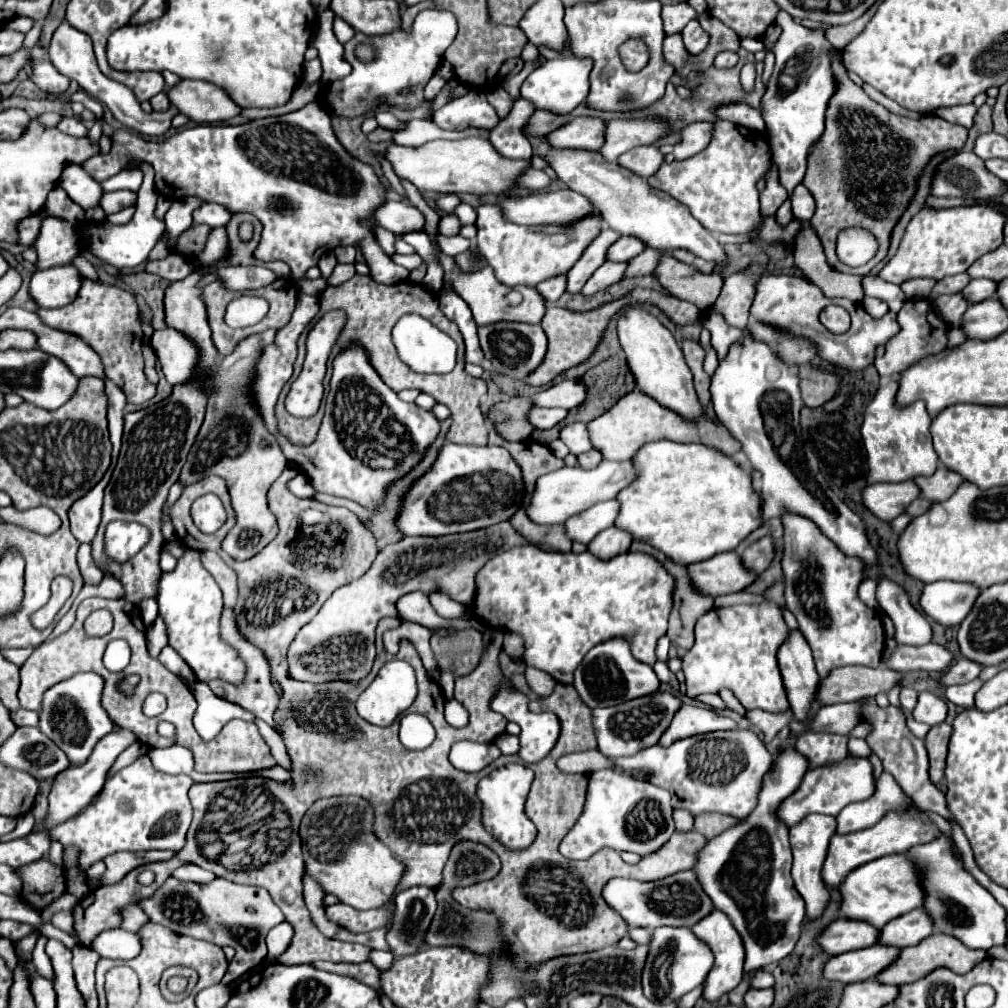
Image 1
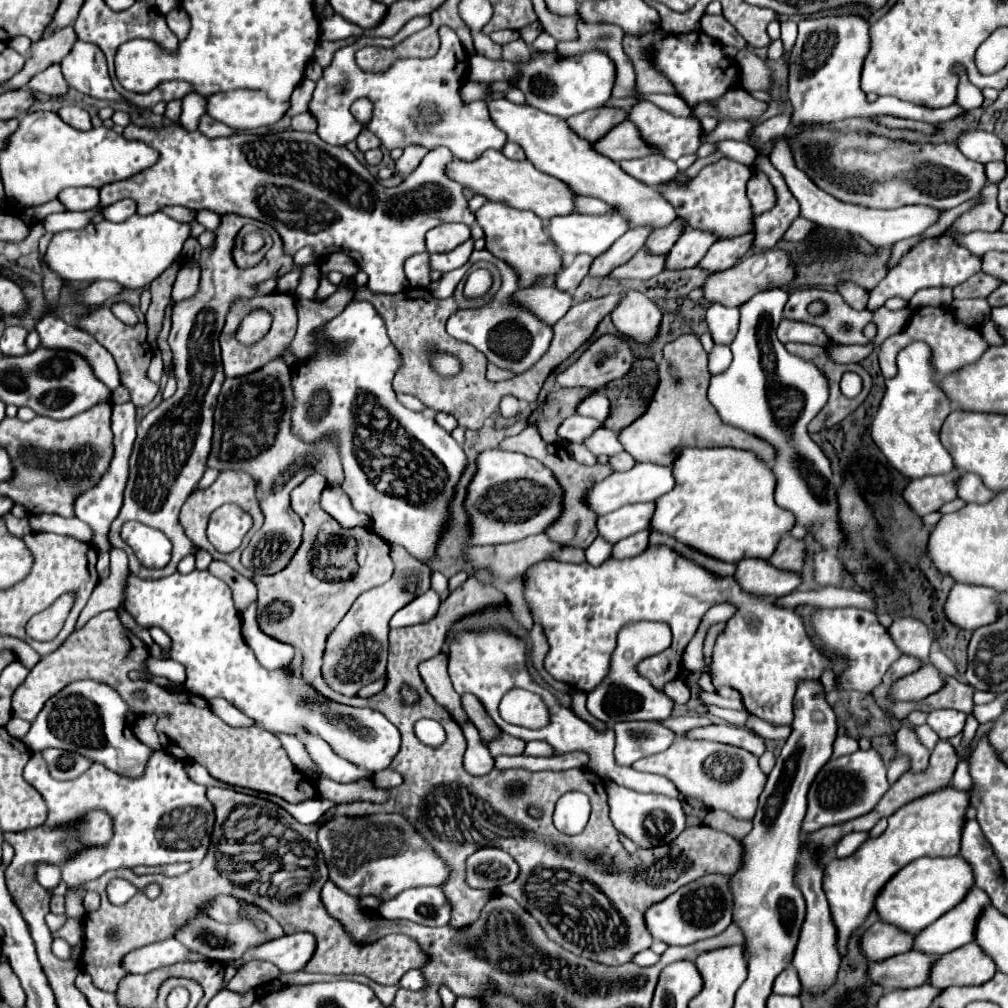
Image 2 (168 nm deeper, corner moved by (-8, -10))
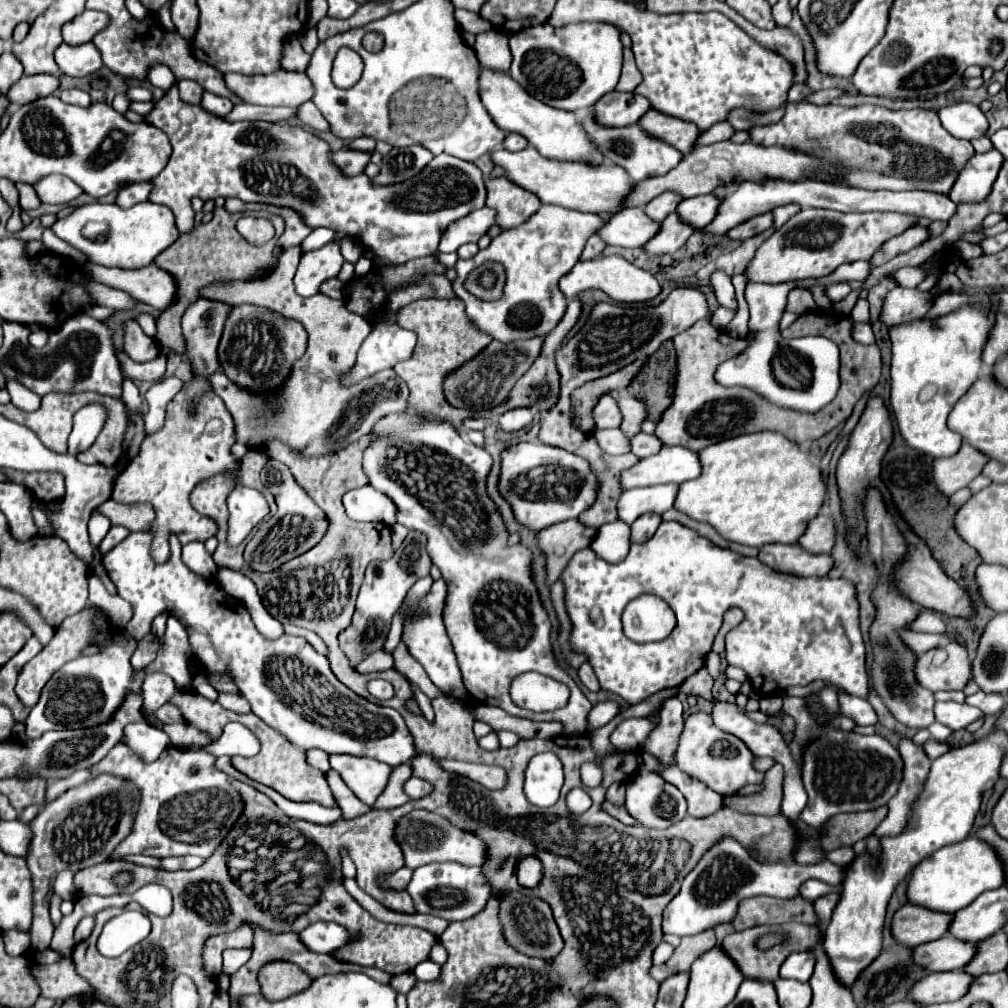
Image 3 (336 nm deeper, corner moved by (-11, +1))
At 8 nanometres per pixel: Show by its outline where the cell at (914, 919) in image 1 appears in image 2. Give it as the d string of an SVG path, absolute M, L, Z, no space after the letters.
M971 886L967 896L961 904L945 912L939 920L929 924L923 932L915 934L913 950L941 956L945 952L951 952L959 946L965 946L975 940L975 922L977 916L985 906L989 906L989 896L977 888Z

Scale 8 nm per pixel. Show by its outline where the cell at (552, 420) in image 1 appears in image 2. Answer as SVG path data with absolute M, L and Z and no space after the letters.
M569 416L561 422L557 434L563 440L571 440L571 442L581 442L583 438L587 438L593 430L597 430L601 426L601 422L593 420L593 418L585 418L585 416Z

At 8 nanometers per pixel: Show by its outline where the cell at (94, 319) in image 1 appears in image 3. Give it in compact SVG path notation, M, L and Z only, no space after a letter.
M128 321L126 325L126 339L124 339L124 345L126 345L126 353L132 361L152 361L154 357L160 355L160 345L158 341L154 341L152 337L148 337L140 325L136 321Z

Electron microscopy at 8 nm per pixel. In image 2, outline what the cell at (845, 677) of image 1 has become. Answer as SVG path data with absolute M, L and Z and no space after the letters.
M925 664L917 672L905 676L905 678L899 678L891 686L889 698L893 702L897 702L897 700L921 700L921 698L937 692L941 686L943 686L943 678L941 678L939 670L933 664Z

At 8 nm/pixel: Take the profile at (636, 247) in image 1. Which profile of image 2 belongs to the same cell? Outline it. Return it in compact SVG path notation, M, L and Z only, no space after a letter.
M669 224L665 228L657 228L649 234L645 248L655 256L663 256L663 254L669 252L669 248L673 248L673 244L679 240L681 234L683 232L681 232L679 224Z

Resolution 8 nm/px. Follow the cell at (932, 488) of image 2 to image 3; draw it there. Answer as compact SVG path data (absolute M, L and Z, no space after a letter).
M962 443L960 451L952 457L942 457L934 461L934 481L944 495L954 495L958 489L966 487L972 479L976 479L990 457L976 447Z

